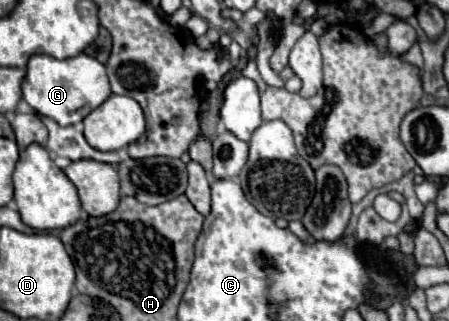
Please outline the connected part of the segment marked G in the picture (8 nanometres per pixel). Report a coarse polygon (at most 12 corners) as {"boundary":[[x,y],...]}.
{"boundary":[[88,54],[28,60],[22,96],[62,126],[112,94]]}

